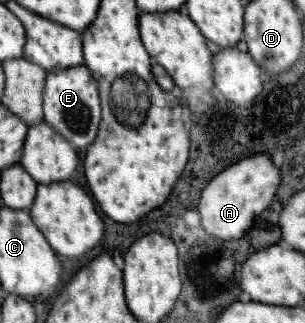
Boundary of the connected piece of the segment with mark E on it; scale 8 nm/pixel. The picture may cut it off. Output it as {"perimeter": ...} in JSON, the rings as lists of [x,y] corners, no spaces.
{"perimeter":[[[82,64],[65,69],[54,69],[45,73],[42,91],[42,120],[61,134],[72,146],[88,146],[94,140],[100,106],[98,106],[98,83]]]}

